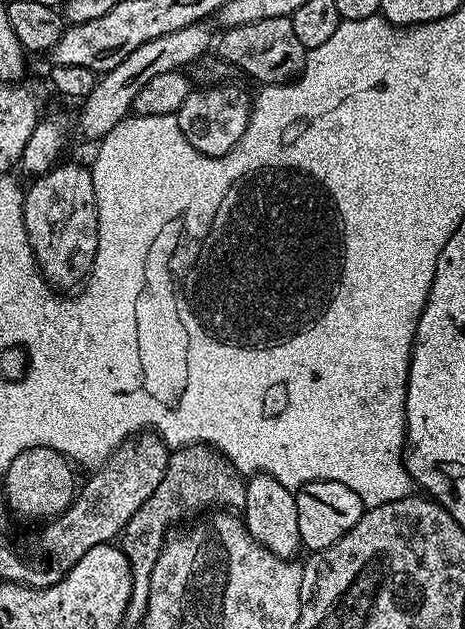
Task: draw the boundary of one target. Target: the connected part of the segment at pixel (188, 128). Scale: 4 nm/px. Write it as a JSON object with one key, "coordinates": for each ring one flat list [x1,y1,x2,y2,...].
{"coordinates":[[223,82,218,86,211,86,215,88,203,88,200,92,199,89,193,90,189,98,185,98,185,103,177,114,181,134,185,134,185,138,193,142,197,151,206,156,223,156,229,150,233,150,241,134,245,134,245,126,251,117,252,97,247,97,245,89,231,83]]}

